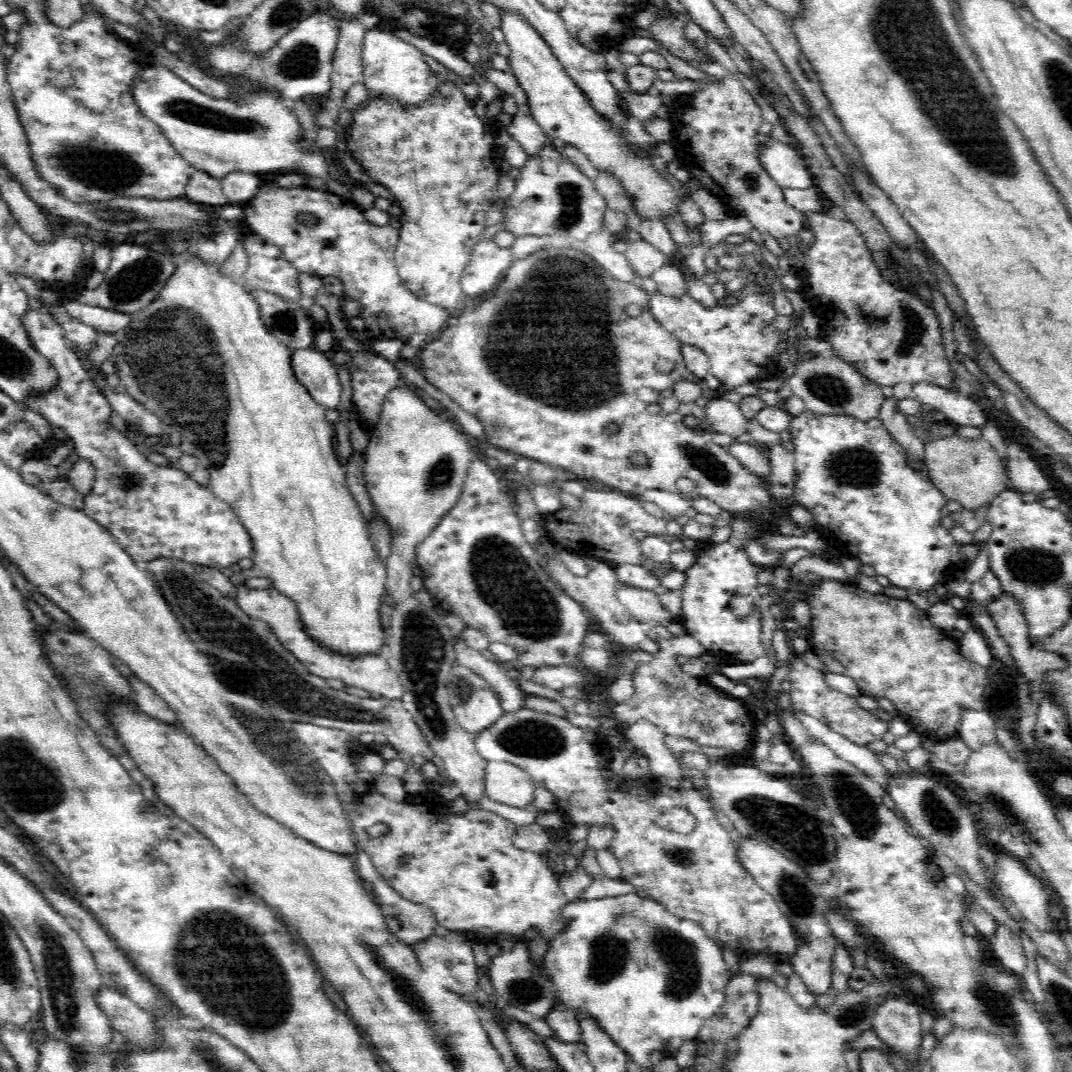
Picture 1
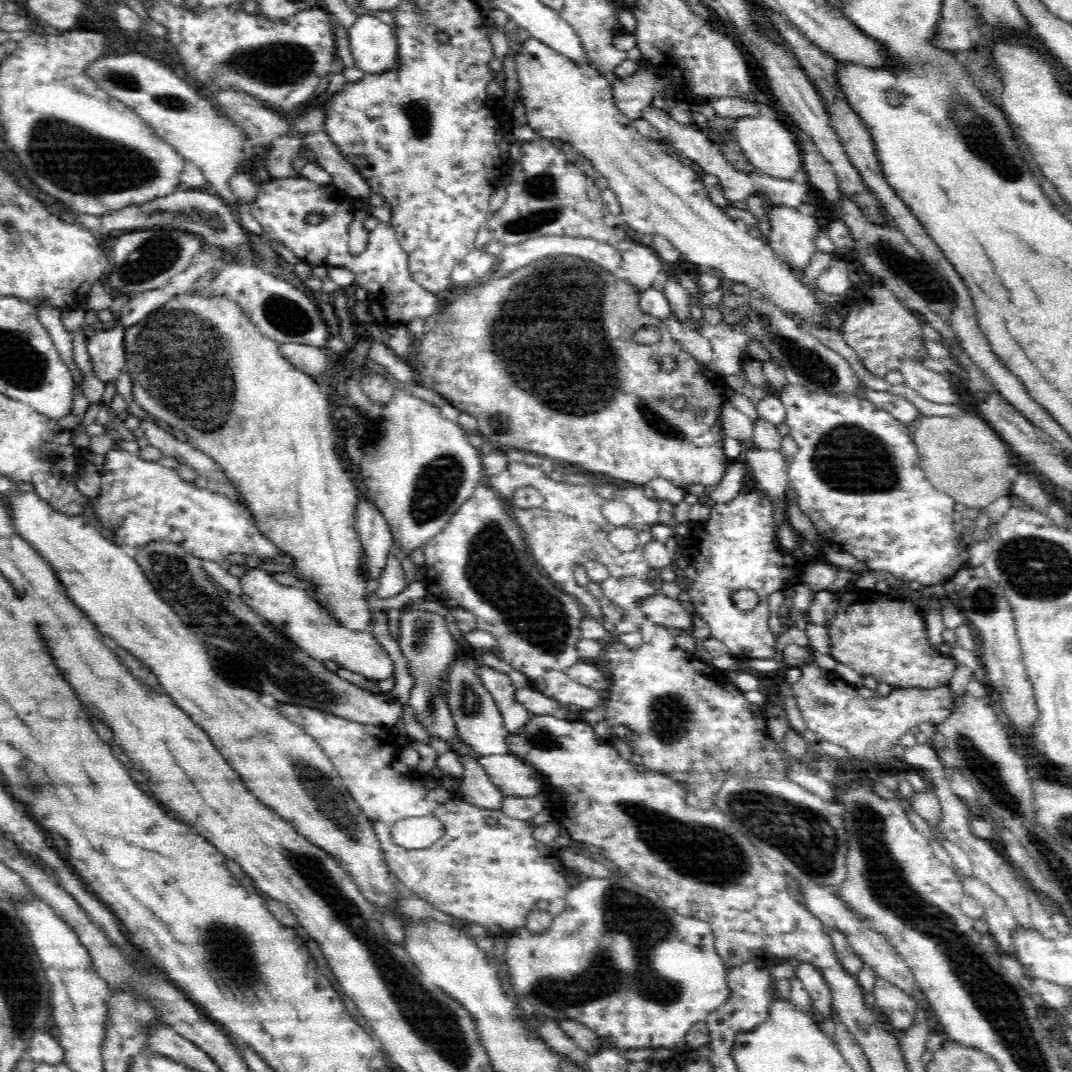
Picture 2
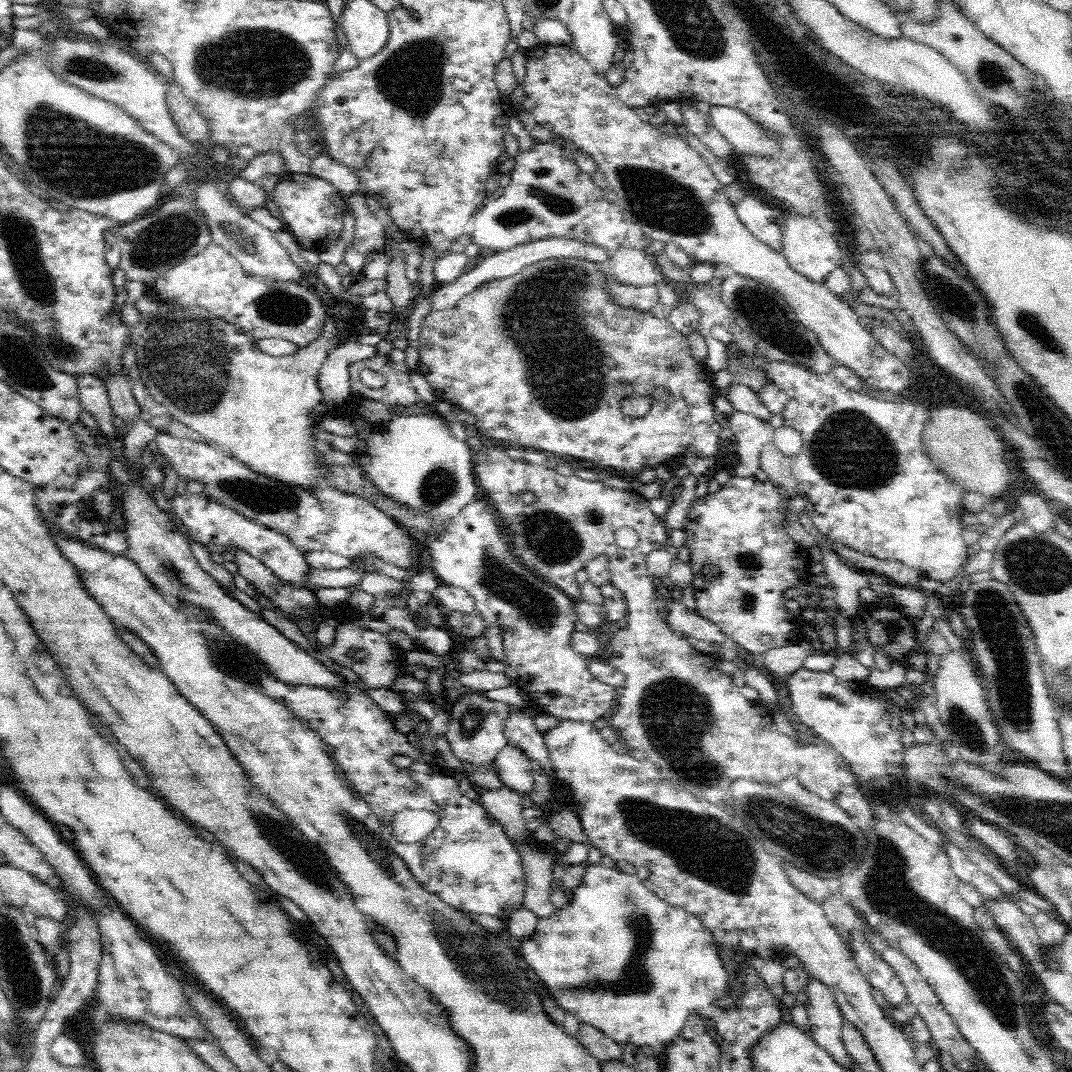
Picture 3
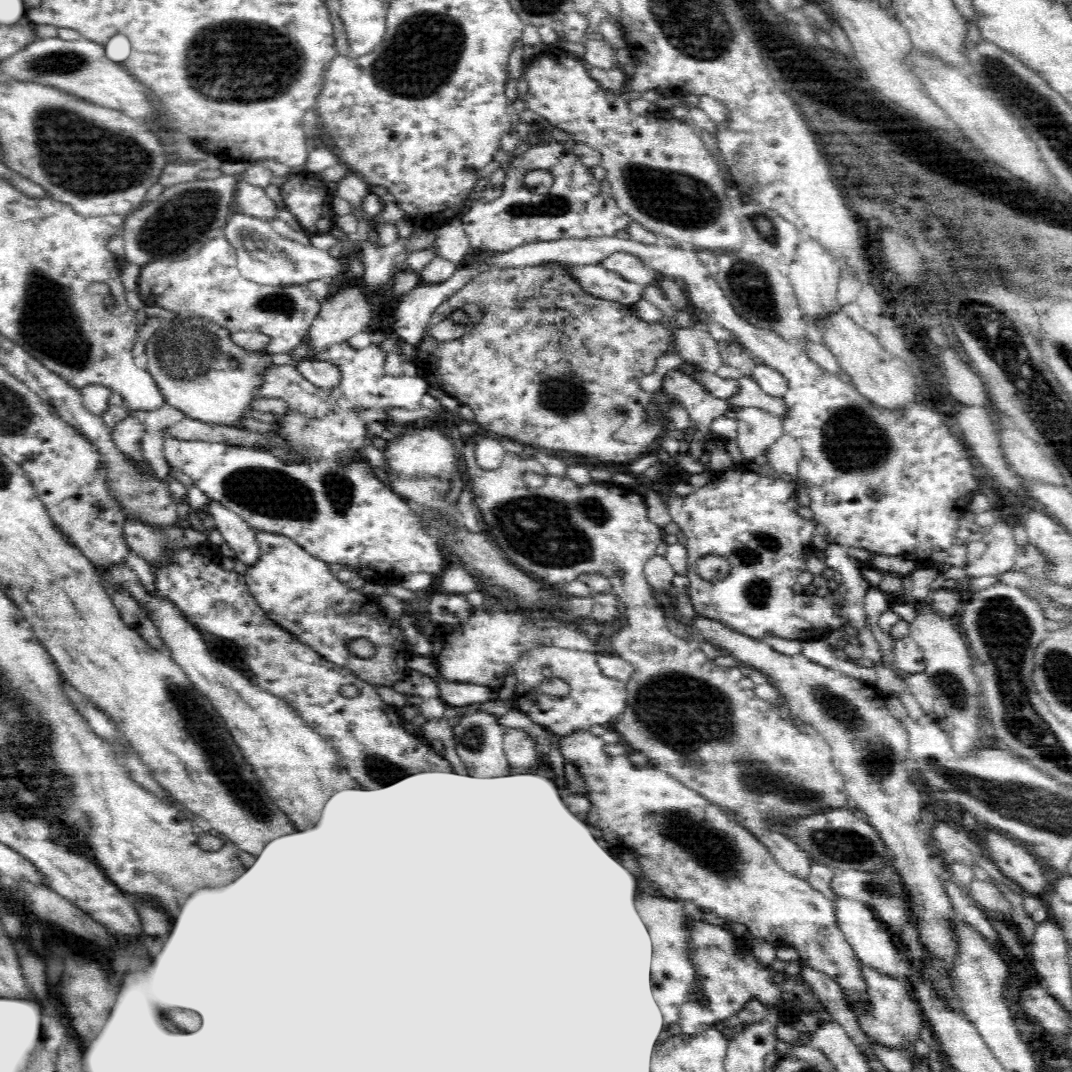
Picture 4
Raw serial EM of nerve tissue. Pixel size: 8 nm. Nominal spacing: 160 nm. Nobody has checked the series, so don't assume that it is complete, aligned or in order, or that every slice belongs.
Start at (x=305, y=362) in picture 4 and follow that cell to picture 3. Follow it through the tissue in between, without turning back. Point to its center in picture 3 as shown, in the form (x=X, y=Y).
(x=334, y=378)

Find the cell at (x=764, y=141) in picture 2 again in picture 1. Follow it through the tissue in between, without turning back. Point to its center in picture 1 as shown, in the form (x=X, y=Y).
(x=783, y=163)

